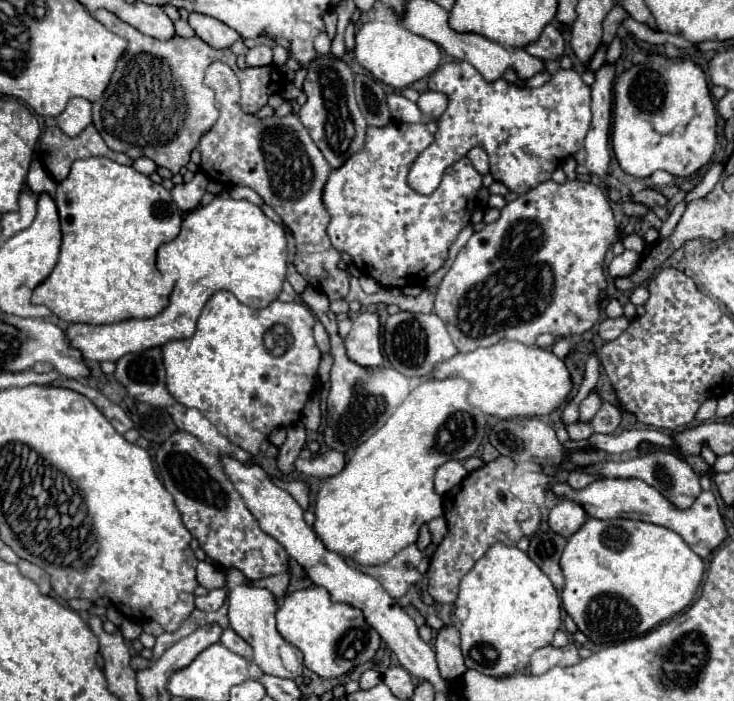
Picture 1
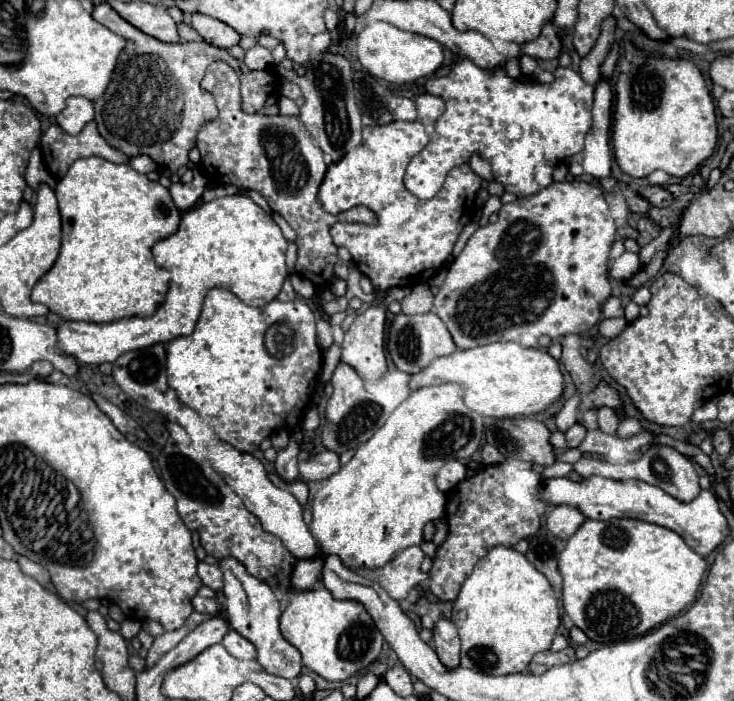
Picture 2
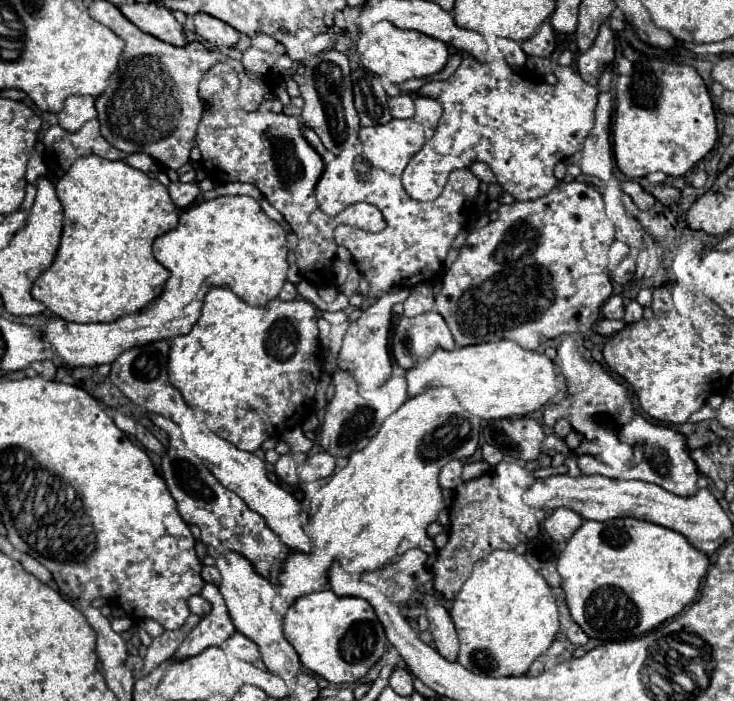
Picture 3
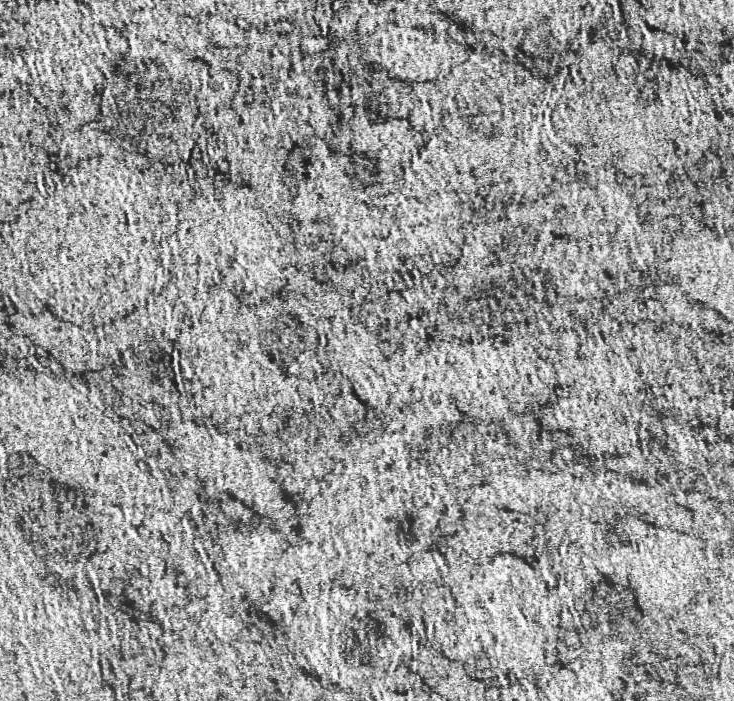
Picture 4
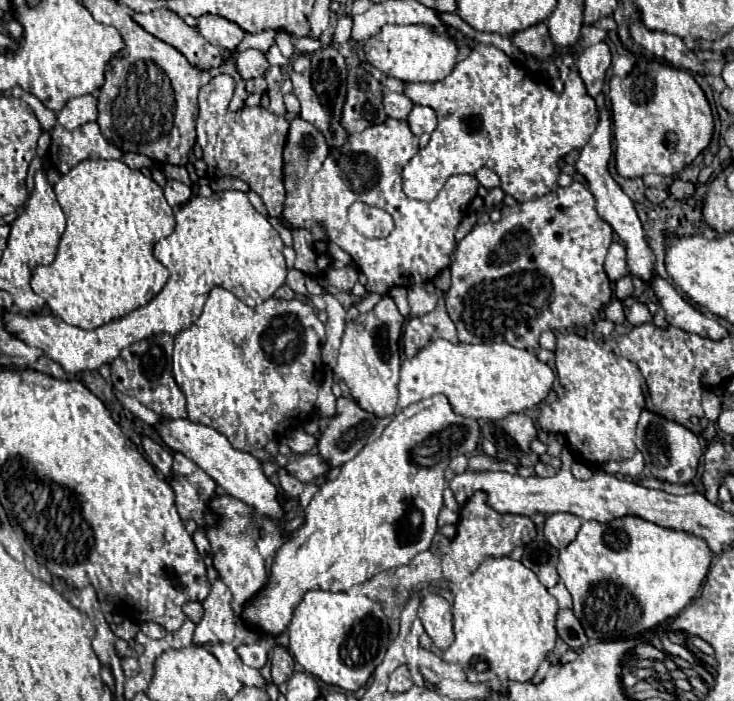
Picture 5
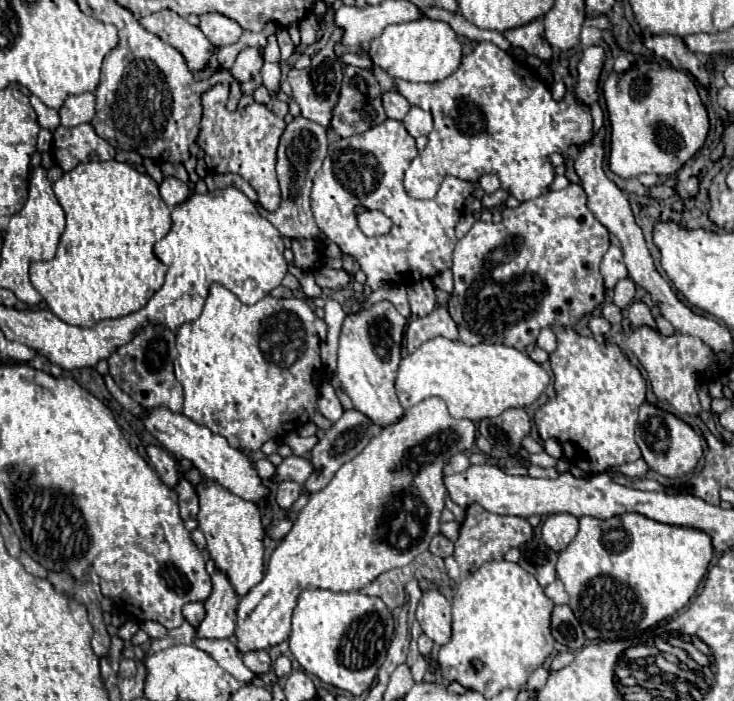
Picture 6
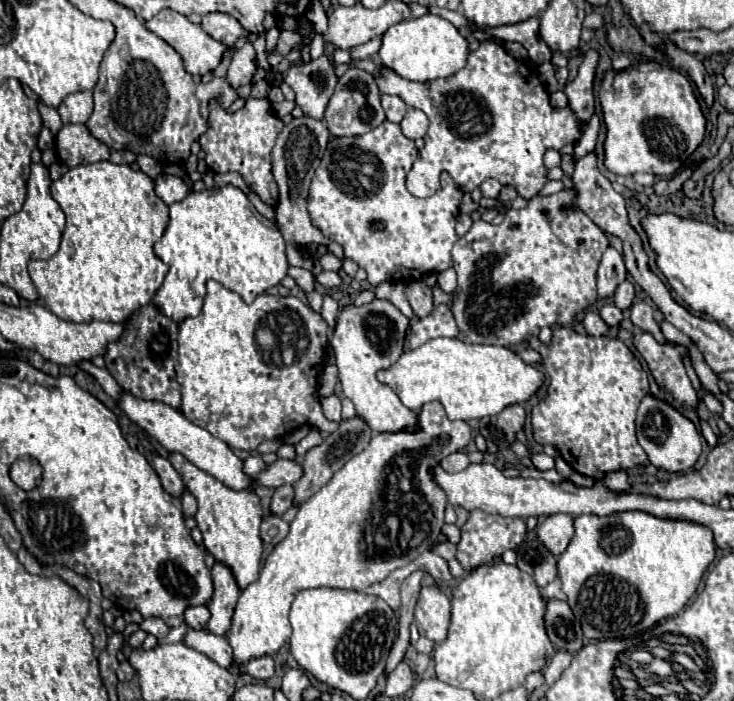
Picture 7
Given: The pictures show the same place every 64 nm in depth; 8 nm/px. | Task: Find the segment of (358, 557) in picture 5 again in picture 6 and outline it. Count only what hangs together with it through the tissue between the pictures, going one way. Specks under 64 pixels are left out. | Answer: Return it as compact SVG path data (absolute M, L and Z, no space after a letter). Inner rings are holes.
M428 398L408 408L400 422L382 428L354 460L346 462L334 474L324 490L310 496L308 504L296 516L292 530L272 552L264 578L240 598L234 634L238 652L270 650L290 636L290 614L300 588L326 588L334 592L360 590L380 574L406 566L427 551L430 540L440 532L440 514L444 510L446 488L442 468L452 452L472 448L476 440L474 432L474 424L452 418L440 398ZM400 506L406 506L408 512L410 550L399 551L382 538L380 518L384 508L388 508L386 512L392 512L392 508L398 512L402 510ZM420 532L424 532L424 537L418 542Z

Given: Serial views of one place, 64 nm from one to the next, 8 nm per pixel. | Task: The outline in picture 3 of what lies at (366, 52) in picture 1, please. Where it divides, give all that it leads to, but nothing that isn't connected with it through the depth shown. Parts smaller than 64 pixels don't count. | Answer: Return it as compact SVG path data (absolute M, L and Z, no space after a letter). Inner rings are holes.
M378 22L370 30L362 32L358 40L358 52L362 64L370 72L388 78L394 84L402 84L414 78L430 77L440 72L449 58L448 48L444 42L414 30L400 30L390 22Z

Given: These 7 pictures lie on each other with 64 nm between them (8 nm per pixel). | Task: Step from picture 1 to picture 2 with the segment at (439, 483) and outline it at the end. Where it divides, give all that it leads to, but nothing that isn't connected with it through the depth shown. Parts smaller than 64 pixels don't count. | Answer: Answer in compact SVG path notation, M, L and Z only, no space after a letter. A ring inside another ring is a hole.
M448 460L440 468L440 472L436 476L436 484L438 484L440 492L448 492L448 490L456 488L464 478L466 478L466 466L460 460Z

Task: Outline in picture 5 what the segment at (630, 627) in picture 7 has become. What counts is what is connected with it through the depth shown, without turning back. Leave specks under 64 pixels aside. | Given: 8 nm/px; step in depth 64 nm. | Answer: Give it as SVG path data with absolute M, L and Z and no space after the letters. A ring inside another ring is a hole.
M622 516L622 518L612 520L612 522L604 522L604 524L600 524L596 520L584 520L580 530L578 530L576 540L572 540L566 548L560 550L558 576L564 582L564 586L568 588L568 592L572 594L572 600L574 600L574 608L572 610L574 610L576 618L582 622L582 628L584 628L584 632L586 632L586 636L590 640L628 640L628 638L634 638L640 632L657 627L669 618L674 618L696 596L708 574L710 562L712 562L712 552L710 552L710 548L708 548L704 538L688 534L688 532L680 532L680 530L662 528L662 526L652 524L652 522L648 522L648 520L640 518L640 516Z

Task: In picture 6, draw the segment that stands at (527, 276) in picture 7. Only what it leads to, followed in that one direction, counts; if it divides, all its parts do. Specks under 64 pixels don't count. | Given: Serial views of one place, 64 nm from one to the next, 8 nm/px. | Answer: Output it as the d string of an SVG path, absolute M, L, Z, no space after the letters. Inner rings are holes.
M580 184L558 192L546 192L518 208L502 210L502 222L476 222L454 248L454 292L448 312L458 324L464 344L504 344L528 350L536 344L538 332L546 326L574 326L582 316L592 314L604 302L600 262L610 246L608 230L592 216Z

